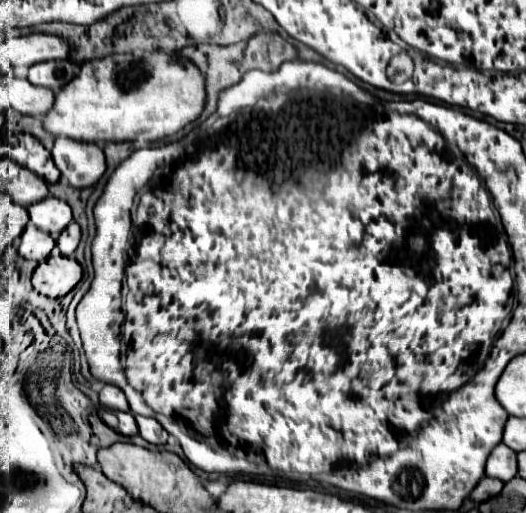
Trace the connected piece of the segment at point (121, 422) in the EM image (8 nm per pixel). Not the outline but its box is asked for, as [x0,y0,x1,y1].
[112,410,138,436]

